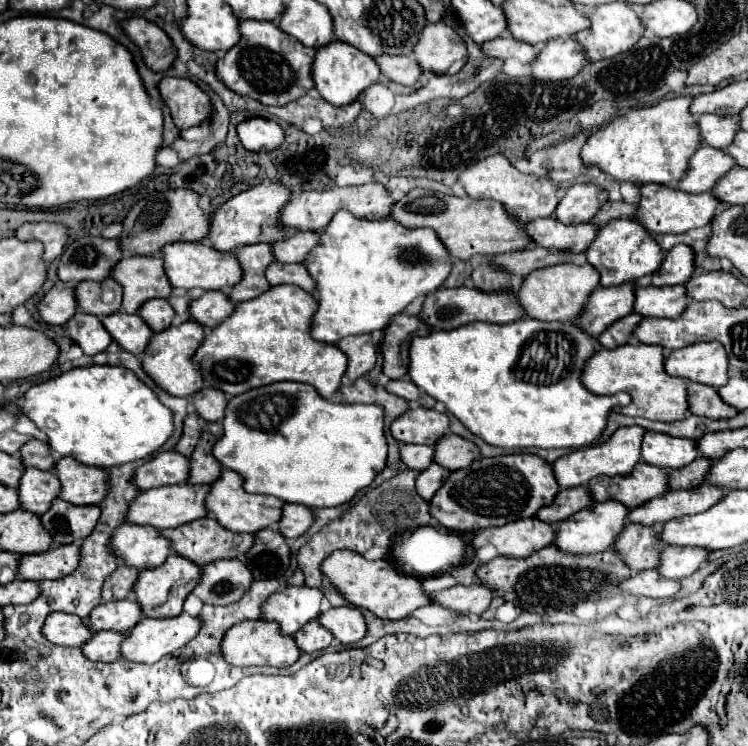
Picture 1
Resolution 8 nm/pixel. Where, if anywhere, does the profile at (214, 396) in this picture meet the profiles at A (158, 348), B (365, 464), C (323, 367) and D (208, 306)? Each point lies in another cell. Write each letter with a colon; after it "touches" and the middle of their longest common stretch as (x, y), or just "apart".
A: touches (196, 391)
B: touches (224, 409)
C: touches (217, 389)
D: apart

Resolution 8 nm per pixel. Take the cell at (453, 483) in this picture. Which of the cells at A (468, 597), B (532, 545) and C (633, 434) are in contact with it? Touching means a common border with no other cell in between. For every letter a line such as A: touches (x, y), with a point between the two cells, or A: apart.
A: apart
B: touches (505, 523)
C: touches (554, 476)

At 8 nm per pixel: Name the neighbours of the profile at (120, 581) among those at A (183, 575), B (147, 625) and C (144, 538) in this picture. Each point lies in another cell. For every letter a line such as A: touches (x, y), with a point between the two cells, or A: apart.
A: touches (133, 584)
B: apart
C: touches (130, 566)

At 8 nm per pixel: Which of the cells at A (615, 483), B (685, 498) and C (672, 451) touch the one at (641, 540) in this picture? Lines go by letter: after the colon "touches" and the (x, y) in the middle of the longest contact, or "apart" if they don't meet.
A: apart
B: touches (643, 524)
C: apart

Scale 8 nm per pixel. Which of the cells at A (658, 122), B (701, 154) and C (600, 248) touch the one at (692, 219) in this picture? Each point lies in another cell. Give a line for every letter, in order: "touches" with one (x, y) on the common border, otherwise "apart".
A: touches (656, 183)
B: touches (688, 191)
C: touches (644, 227)

